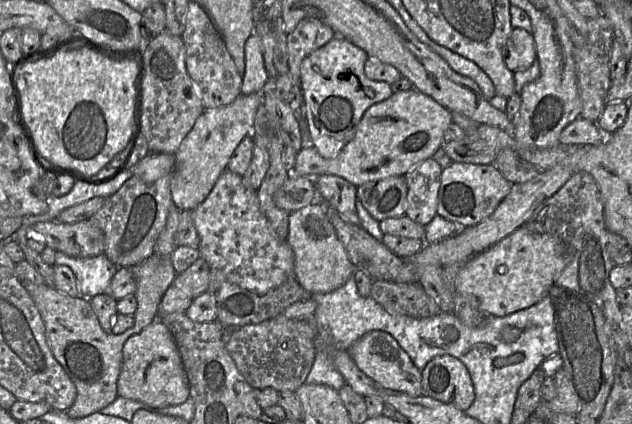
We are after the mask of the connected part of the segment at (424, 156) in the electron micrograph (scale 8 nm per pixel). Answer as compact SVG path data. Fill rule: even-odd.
M415 88L393 93L388 99L370 106L365 111L353 139L335 158L323 158L311 144L304 145L296 153L295 164L290 176L306 176L314 179L320 175L336 175L355 187L392 176L404 176L423 161L433 158L436 151L443 147L444 133L452 122L450 110Z

